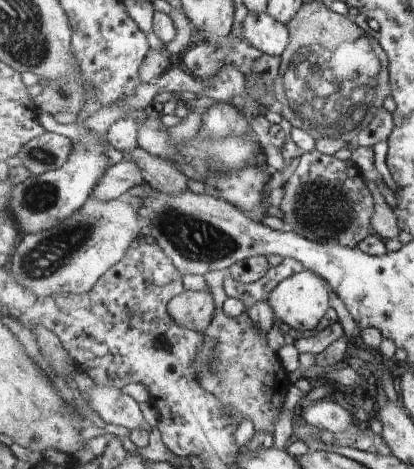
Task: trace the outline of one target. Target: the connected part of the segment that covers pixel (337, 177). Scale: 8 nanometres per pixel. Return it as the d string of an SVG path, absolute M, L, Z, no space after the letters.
M319 148L311 153L304 153L299 158L298 168L284 187L284 199L279 206L285 214L283 220L285 229L303 236L309 241L336 242L349 247L358 247L366 237L375 234L371 226L371 216L375 214L375 202L365 184L367 182L365 182L361 170L350 159L348 161L339 160L337 156L324 154Z

